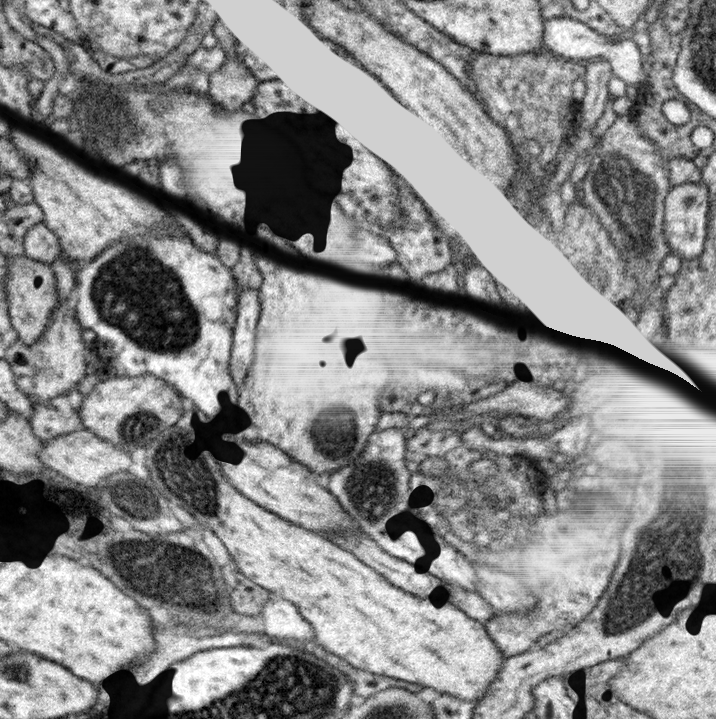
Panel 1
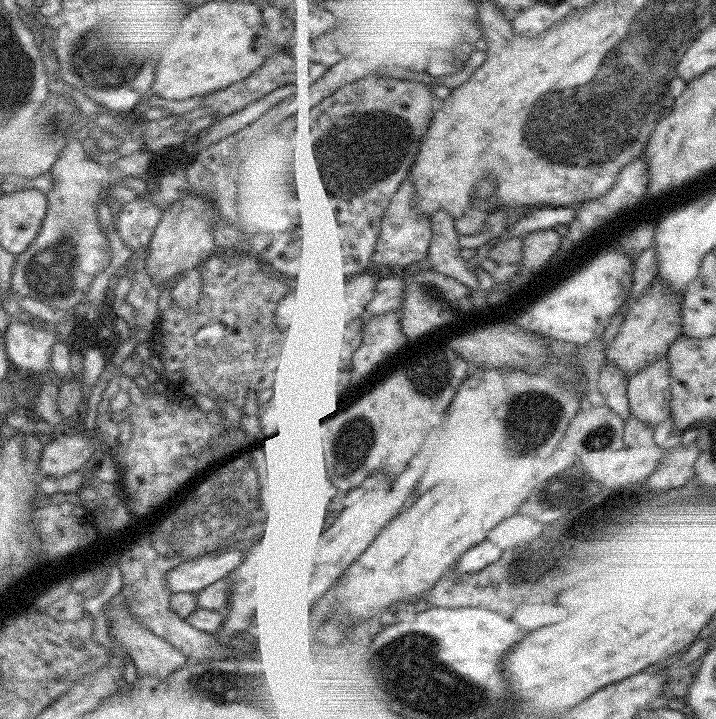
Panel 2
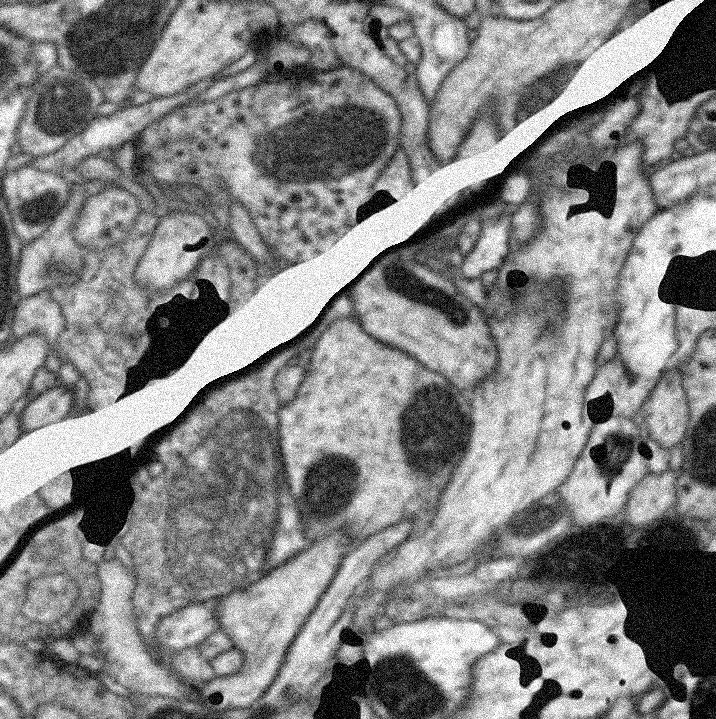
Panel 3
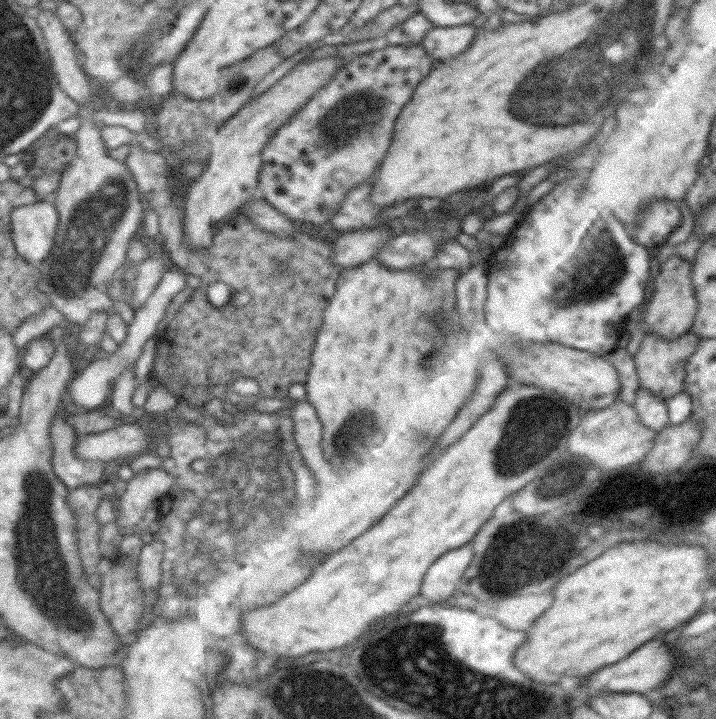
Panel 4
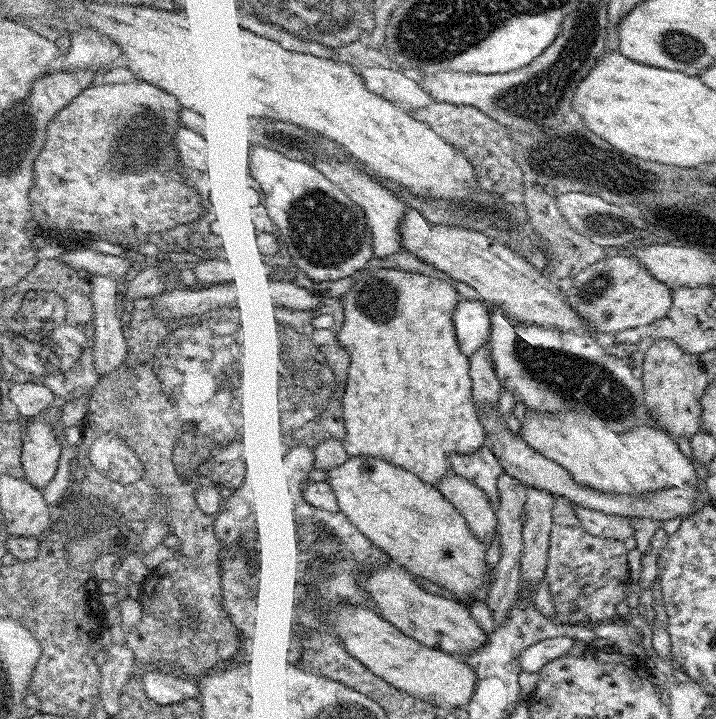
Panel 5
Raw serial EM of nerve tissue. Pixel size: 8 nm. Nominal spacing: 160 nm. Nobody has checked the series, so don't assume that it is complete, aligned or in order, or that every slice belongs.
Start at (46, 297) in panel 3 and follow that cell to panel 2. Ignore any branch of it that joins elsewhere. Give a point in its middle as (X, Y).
(30, 347)

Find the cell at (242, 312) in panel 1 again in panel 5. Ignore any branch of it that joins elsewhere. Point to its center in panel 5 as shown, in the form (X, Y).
(473, 328)

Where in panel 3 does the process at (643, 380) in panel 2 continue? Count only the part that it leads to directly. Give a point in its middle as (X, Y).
(666, 415)

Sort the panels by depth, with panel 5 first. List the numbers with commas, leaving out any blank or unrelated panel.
5, 1, 4, 2, 3

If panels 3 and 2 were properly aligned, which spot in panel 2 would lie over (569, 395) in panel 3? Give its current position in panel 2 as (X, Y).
(576, 365)

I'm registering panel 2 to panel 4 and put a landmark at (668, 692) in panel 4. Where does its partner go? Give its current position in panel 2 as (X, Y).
(703, 696)

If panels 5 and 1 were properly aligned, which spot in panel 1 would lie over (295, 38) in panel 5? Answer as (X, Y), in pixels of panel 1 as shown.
(416, 697)

